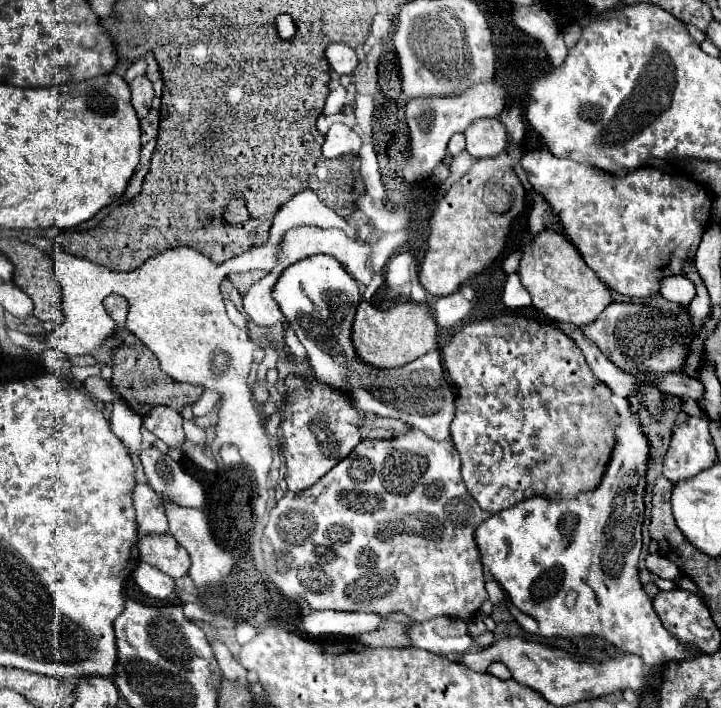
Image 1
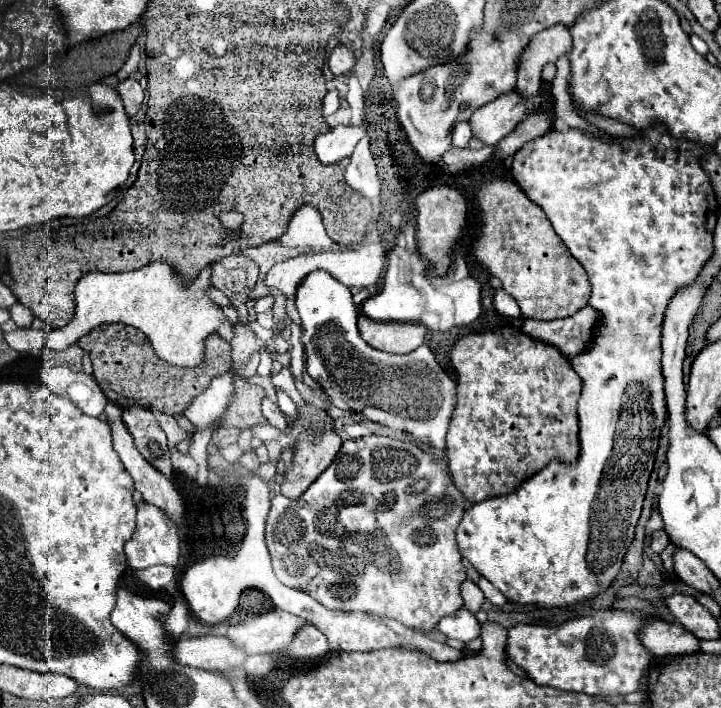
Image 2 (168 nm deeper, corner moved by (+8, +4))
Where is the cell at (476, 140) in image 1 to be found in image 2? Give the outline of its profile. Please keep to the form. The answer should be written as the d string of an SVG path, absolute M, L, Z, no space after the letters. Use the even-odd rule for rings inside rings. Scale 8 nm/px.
M511 90L475 110L469 122L475 128L475 138L479 138L483 144L497 144L523 120L525 114L525 98L517 94L517 90Z

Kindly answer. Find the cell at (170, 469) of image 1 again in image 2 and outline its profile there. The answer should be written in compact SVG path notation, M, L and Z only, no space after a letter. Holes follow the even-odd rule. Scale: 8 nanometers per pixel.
M135 406L135 408L127 408L123 416L129 434L135 438L137 450L143 454L143 458L149 464L153 464L159 472L163 472L169 478L173 474L169 460L171 452L167 446L167 436L161 430L153 412Z

